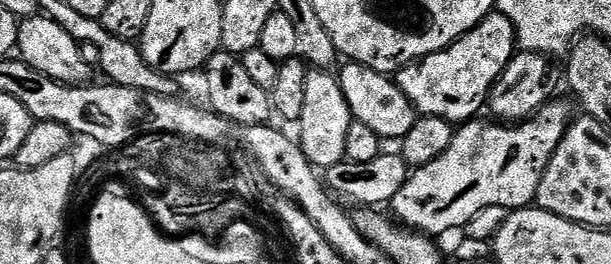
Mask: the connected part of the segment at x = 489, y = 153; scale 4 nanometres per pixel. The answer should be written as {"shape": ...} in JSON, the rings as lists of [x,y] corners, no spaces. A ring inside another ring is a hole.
{"shape":[[[557,98],[546,104],[531,120],[488,124],[481,119],[474,118],[460,125],[454,131],[451,146],[447,146],[447,150],[443,150],[443,154],[435,162],[427,162],[412,169],[409,181],[403,186],[403,190],[399,190],[399,194],[395,194],[391,205],[392,215],[406,228],[441,238],[444,232],[464,229],[484,208],[496,206],[516,210],[528,208],[536,201],[549,160],[565,137],[565,131],[569,129],[571,115],[569,116],[568,106],[561,98]]]}

